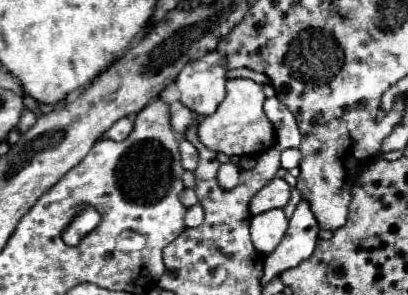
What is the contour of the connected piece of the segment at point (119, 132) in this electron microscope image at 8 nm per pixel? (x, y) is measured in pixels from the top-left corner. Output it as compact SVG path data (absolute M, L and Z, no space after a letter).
M124 117L124 119L116 121L102 137L104 137L104 139L112 139L112 141L124 141L124 139L130 135L132 125L134 125L132 117Z

